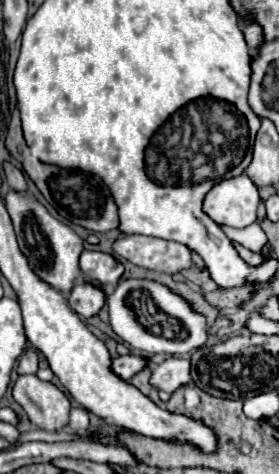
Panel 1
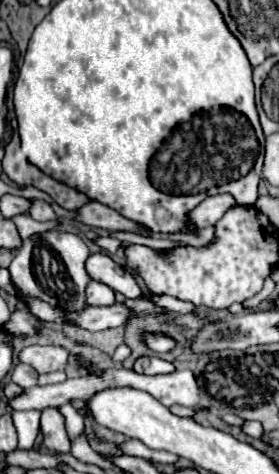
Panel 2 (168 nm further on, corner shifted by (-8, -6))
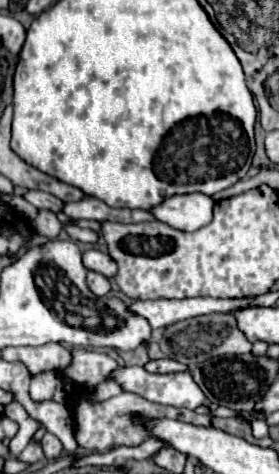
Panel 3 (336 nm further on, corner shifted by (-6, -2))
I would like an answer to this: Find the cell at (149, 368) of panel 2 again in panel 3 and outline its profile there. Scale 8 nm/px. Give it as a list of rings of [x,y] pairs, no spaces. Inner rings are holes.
[[[170,358],[150,360],[144,368],[146,368],[148,372],[162,372],[162,374],[168,374],[168,372],[182,372],[182,370],[186,370],[184,364],[180,364],[180,362],[176,362],[176,360],[170,360]]]

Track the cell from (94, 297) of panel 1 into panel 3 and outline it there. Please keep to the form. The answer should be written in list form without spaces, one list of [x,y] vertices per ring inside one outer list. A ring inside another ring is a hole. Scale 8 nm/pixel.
[[[88,272],[88,288],[96,296],[106,296],[110,292],[110,282],[108,282],[106,276],[102,276],[98,272]]]

